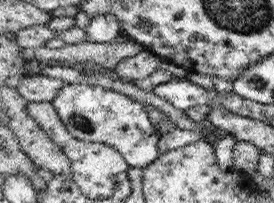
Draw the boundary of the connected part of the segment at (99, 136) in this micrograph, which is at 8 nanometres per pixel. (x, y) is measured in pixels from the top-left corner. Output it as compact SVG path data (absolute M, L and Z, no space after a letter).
M88 83L67 84L54 99L54 105L75 137L113 146L125 156L133 167L147 167L159 159L158 131L145 111L145 105L107 87Z

